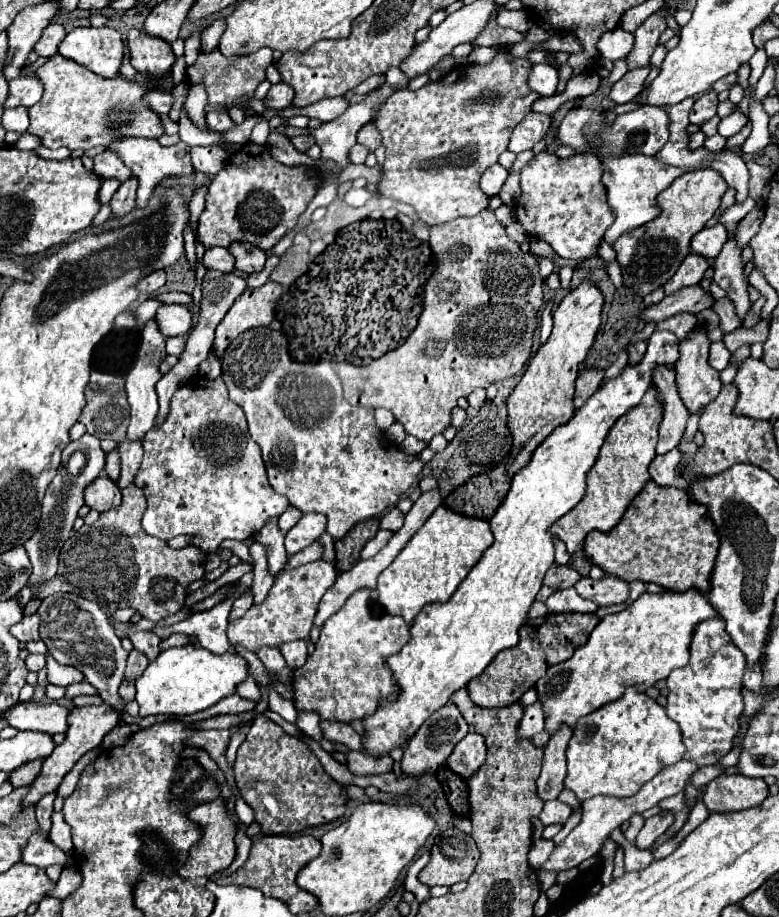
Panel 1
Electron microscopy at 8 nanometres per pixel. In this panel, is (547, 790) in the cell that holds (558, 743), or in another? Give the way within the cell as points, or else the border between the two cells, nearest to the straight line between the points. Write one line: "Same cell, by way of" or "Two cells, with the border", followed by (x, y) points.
Same cell, by way of (550, 767), (551, 786)

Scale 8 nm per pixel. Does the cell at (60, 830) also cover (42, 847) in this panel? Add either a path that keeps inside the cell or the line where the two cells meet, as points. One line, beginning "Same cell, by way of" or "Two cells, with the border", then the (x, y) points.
Two cells, with the border (48, 834), (50, 840), (54, 844), (56, 844), (58, 848), (61, 848), (67, 855)

